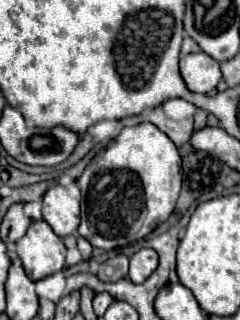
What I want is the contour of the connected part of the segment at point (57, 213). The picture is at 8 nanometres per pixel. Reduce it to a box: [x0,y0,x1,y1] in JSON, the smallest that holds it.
[42,182,80,238]

